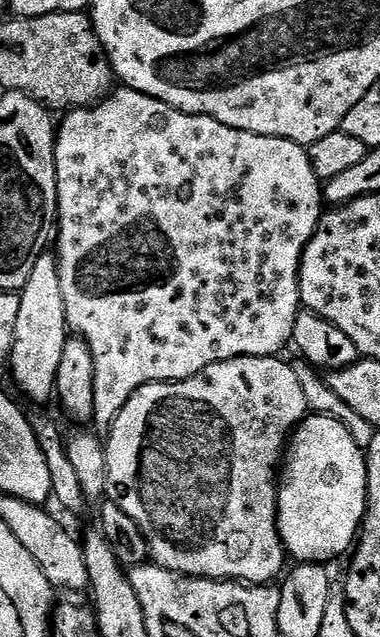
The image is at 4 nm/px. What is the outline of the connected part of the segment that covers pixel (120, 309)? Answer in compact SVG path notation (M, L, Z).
M126 85L112 90L106 99L93 107L68 110L62 119L55 137L59 284L61 297L65 297L67 326L78 338L84 339L89 345L89 353L93 353L94 430L99 433L110 431L117 413L146 383L188 379L209 365L226 359L243 359L246 355L278 356L279 350L291 343L293 325L301 310L299 263L303 259L303 249L315 235L319 220L325 214L321 181L313 173L313 165L309 165L307 148L281 137L233 129L208 115L178 111L168 103L133 91Z

